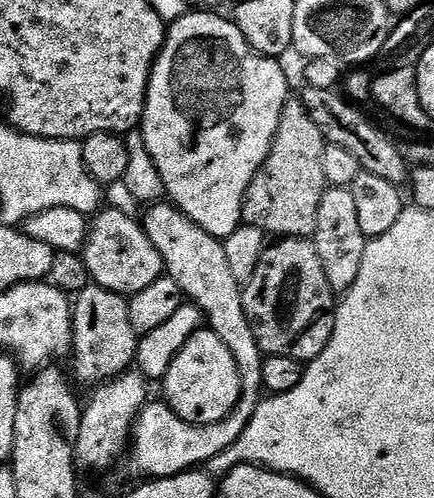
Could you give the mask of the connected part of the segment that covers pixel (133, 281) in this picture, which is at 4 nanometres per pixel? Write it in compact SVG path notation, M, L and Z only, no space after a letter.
M107 208L96 213L93 221L95 227L92 228L88 238L86 235L85 249L81 257L88 266L90 281L94 285L112 290L115 294L130 296L149 288L149 284L164 277L163 257L143 231L142 225L132 215Z

